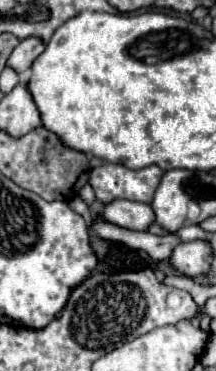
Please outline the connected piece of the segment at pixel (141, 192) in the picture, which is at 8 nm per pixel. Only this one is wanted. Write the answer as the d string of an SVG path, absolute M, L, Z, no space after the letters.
M103 163L91 169L89 185L93 187L95 197L101 205L107 205L115 199L151 203L161 175L163 171L157 165L149 165L135 171L123 165Z

